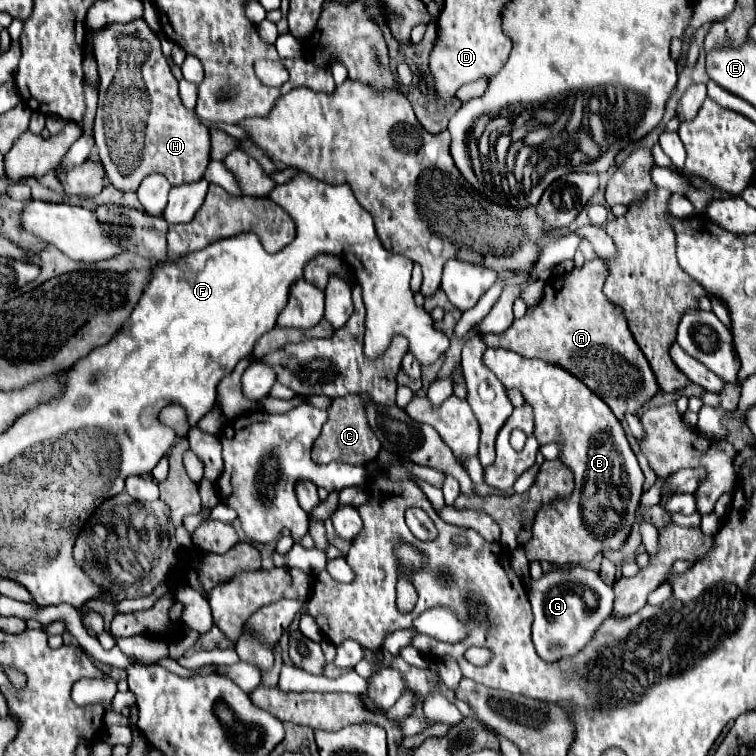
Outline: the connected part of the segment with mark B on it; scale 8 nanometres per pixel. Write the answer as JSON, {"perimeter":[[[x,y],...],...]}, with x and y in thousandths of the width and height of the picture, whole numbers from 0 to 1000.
{"perimeter":[[[644,460],[639,481],[665,505],[668,513],[684,513],[708,545],[708,579],[713,587],[742,585],[742,611],[761,627],[761,651],[753,659],[734,661],[710,677],[705,712],[694,720],[700,741],[724,741],[739,749],[776,746],[800,725],[819,725],[840,688],[851,651],[851,624],[835,595],[821,558],[808,540],[766,500],[729,479],[692,474],[676,463]]]}

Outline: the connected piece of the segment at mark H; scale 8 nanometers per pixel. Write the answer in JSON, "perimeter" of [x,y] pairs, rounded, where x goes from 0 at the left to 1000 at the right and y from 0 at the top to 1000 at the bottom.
{"perimeter":[[[176,26],[131,40],[123,61],[134,101],[123,180],[144,241],[155,251],[179,254],[187,238],[205,228],[216,230],[226,246],[266,238],[279,212],[276,169],[242,140],[210,48],[192,26]]]}

